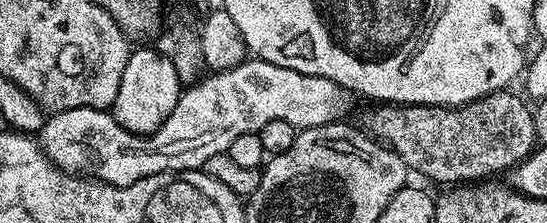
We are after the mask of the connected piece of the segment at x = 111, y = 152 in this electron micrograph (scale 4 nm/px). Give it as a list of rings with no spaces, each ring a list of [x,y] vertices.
[[[255,58],[245,59],[243,63],[234,66],[232,69],[224,69],[221,72],[213,71],[211,74],[205,75],[196,83],[185,87],[181,91],[178,102],[174,106],[174,110],[170,114],[170,118],[166,118],[166,122],[162,122],[162,126],[156,132],[150,132],[146,136],[140,136],[137,132],[131,132],[121,126],[111,111],[102,108],[75,108],[74,110],[62,110],[61,112],[51,113],[45,119],[42,130],[38,134],[40,140],[39,147],[45,156],[52,161],[58,168],[63,168],[65,172],[73,174],[83,174],[93,180],[101,180],[103,184],[113,184],[121,188],[122,186],[130,186],[134,181],[142,179],[144,176],[153,176],[159,172],[186,172],[189,170],[203,169],[206,158],[214,158],[221,154],[227,153],[230,142],[234,142],[234,138],[238,138],[238,134],[250,134],[251,132],[260,132],[262,126],[266,126],[266,122],[290,122],[290,126],[294,126],[298,130],[305,128],[313,128],[314,126],[322,126],[323,124],[331,124],[339,121],[345,114],[348,107],[354,101],[353,93],[346,91],[342,86],[338,86],[338,82],[330,82],[330,78],[322,78],[314,74],[302,74],[298,70],[290,70],[286,66],[274,66],[274,62],[266,62],[265,60],[257,60]]]

